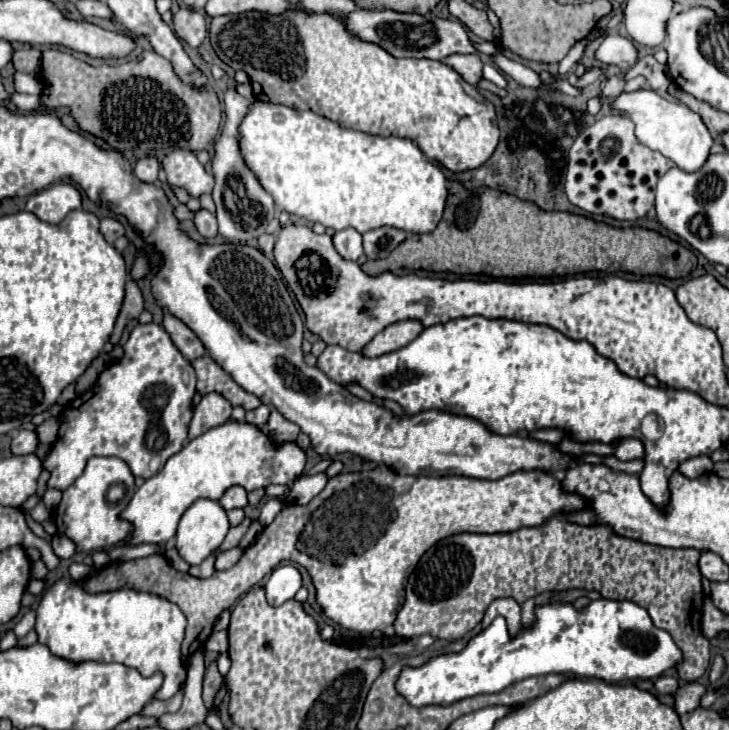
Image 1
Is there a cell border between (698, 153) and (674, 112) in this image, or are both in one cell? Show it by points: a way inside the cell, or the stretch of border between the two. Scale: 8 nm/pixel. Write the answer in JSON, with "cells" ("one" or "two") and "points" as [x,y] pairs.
{"cells":"one","points":[[696,144]]}

